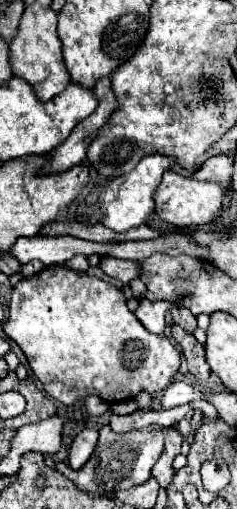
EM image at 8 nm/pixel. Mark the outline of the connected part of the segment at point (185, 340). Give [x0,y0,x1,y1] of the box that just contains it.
[172,324,210,382]

